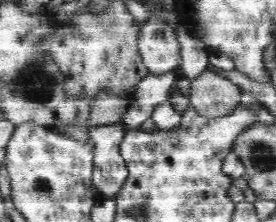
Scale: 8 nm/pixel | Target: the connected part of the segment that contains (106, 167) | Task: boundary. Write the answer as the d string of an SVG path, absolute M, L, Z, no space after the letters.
M124 121L88 129L89 138L96 145L93 182L100 196L114 197L128 179L128 166L120 156L120 144L127 132Z

